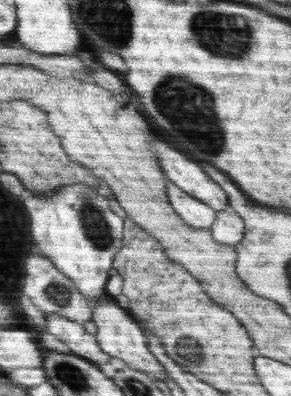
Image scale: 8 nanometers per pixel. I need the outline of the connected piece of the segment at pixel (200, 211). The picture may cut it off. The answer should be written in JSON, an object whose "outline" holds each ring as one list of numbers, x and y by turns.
{"outline":[[167,180,167,196,172,211,192,229,210,229,216,221,216,212,203,201,188,195,177,185]]}

